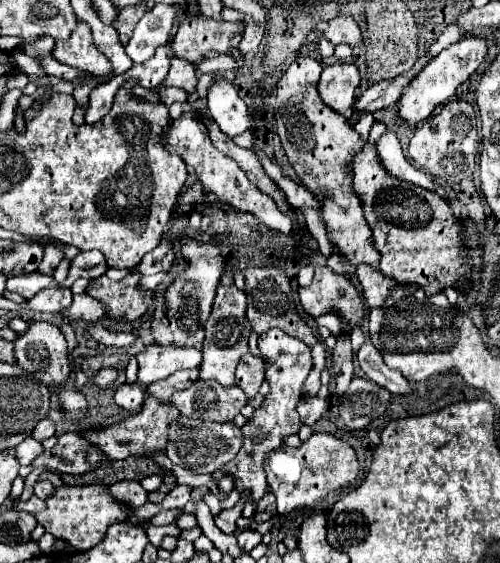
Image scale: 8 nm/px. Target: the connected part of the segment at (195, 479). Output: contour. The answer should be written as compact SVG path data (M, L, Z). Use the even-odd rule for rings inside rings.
M163 453L157 455L155 461L157 461L161 467L165 467L169 473L173 473L179 485L189 485L189 487L207 487L215 497L219 497L219 501L225 501L225 499L227 499L227 493L223 493L223 491L219 489L219 483L217 483L211 475L197 475L197 473L193 473L193 471L189 471L189 469L175 467L173 463L169 463L169 459L167 459Z

